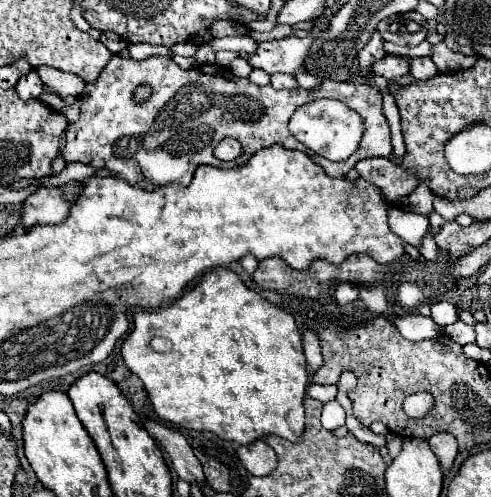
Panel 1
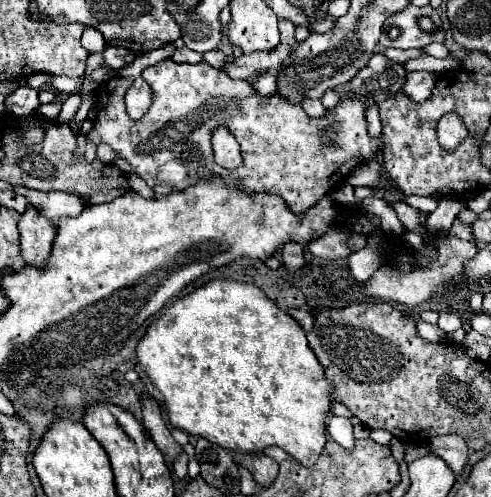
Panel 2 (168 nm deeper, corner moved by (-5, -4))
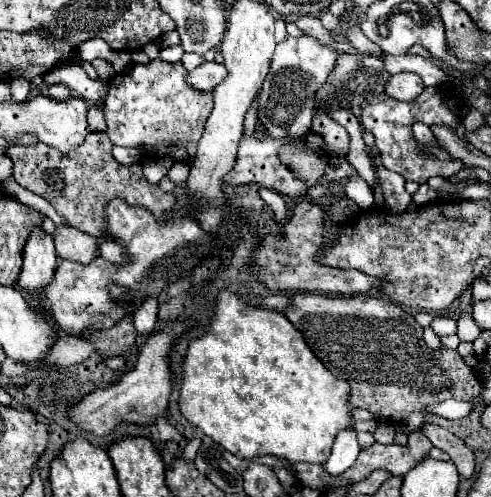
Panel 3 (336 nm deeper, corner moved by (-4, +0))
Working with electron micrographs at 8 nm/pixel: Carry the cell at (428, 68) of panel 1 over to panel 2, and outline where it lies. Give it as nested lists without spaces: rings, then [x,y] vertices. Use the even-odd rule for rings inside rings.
[[[409,72],[403,92],[415,102],[423,102],[431,94],[433,84],[435,84],[433,72]]]

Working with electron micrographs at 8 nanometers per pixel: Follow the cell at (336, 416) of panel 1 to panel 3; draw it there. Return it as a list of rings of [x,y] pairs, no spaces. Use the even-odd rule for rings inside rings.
[[[354,428],[340,430],[336,434],[336,440],[334,440],[332,454],[330,454],[328,462],[326,462],[328,474],[332,474],[332,476],[342,474],[344,470],[348,470],[354,464],[358,454],[360,454],[360,444],[356,440],[356,430]]]

